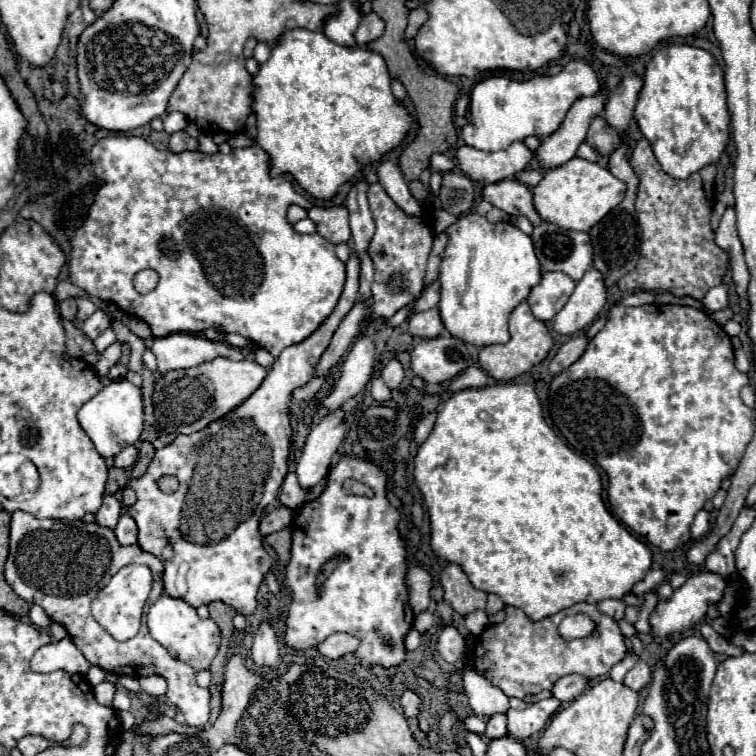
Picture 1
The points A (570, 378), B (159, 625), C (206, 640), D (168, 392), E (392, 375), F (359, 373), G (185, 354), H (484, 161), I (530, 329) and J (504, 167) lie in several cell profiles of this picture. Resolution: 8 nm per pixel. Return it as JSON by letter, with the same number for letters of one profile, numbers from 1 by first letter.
{"A":1,"B":2,"C":2,"D":3,"E":4,"F":5,"G":6,"H":7,"I":8,"J":7}

